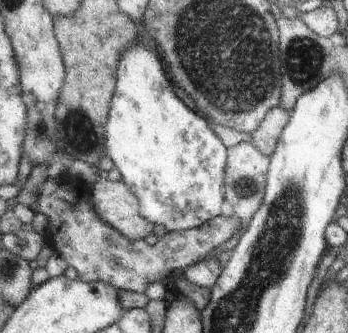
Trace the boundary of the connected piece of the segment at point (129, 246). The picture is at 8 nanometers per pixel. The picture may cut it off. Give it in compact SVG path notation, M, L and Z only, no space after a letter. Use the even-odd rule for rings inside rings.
M67 174L58 179L47 177L39 187L34 205L35 213L48 218L46 243L65 260L68 266L77 270L83 282L108 282L118 291L144 293L149 284L166 281L169 272L183 272L197 264L209 252L225 244L241 227L240 221L230 212L217 215L197 228L166 233L156 245L149 245L145 239L132 240L121 234L102 219L94 209L91 190L83 183L74 183Z

